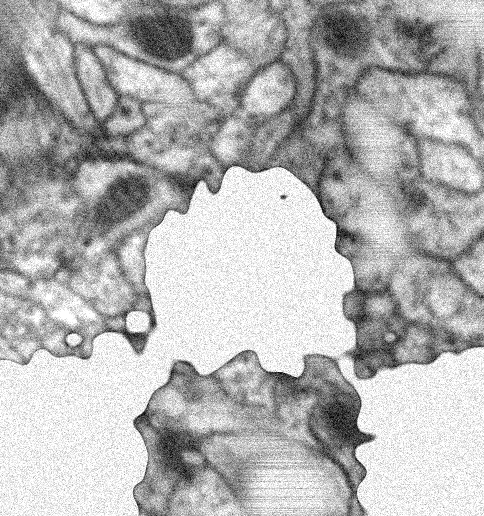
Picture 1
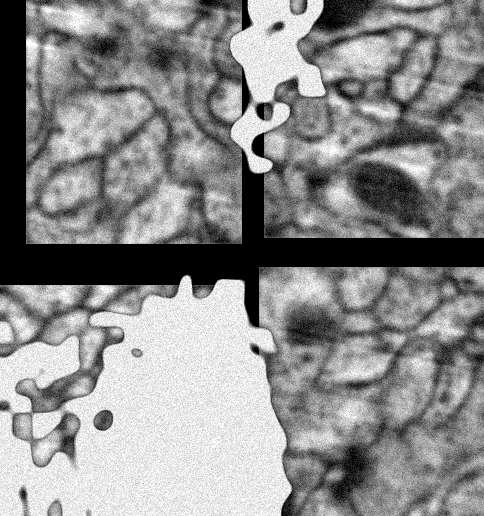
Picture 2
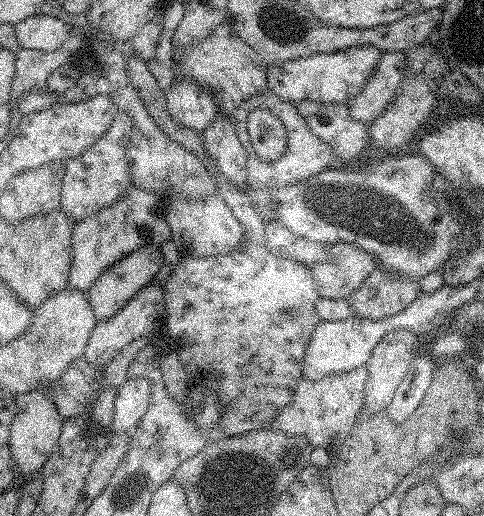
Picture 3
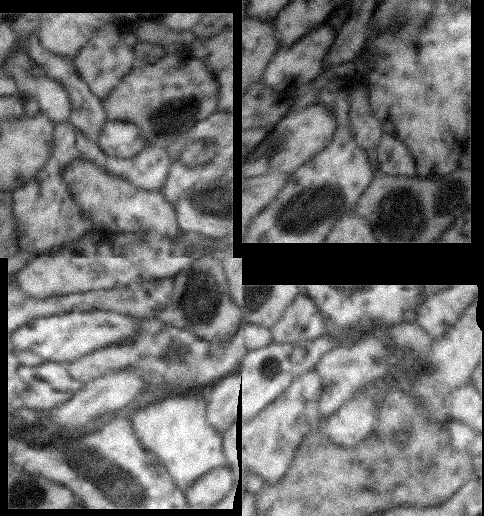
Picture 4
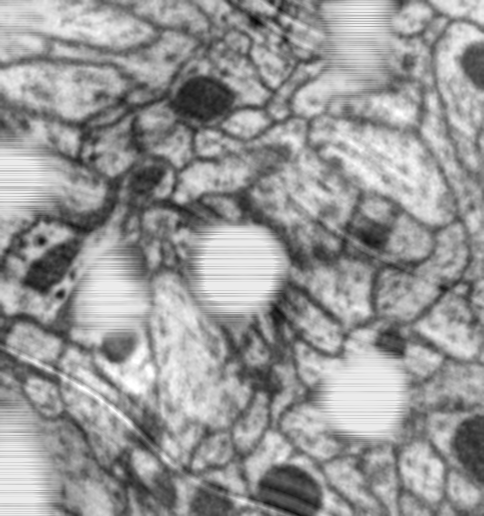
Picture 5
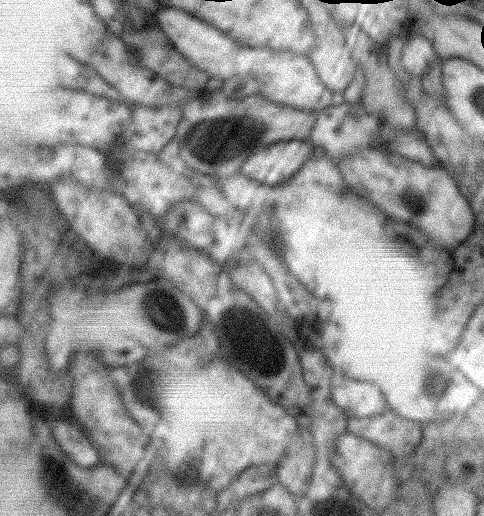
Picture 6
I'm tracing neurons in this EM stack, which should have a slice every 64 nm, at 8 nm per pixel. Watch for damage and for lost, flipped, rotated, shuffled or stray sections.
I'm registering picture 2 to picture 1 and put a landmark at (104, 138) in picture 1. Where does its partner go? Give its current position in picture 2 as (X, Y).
(404, 122)

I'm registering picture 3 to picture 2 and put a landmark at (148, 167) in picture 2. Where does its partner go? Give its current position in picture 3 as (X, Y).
(110, 171)

